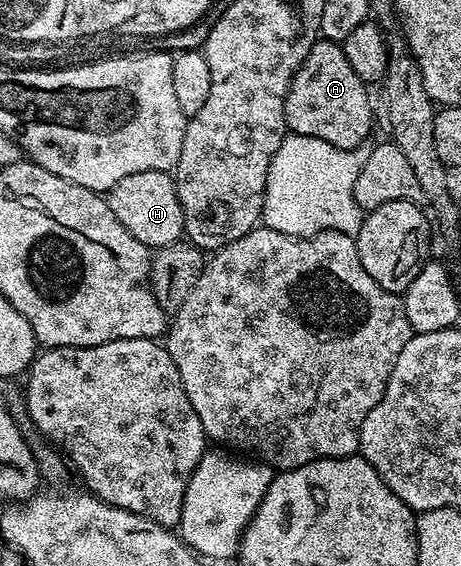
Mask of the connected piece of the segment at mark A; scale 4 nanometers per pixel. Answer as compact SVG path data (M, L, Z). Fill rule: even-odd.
M318 40L311 45L285 96L286 127L293 135L320 138L338 149L361 147L372 128L369 87L357 77L337 41Z

